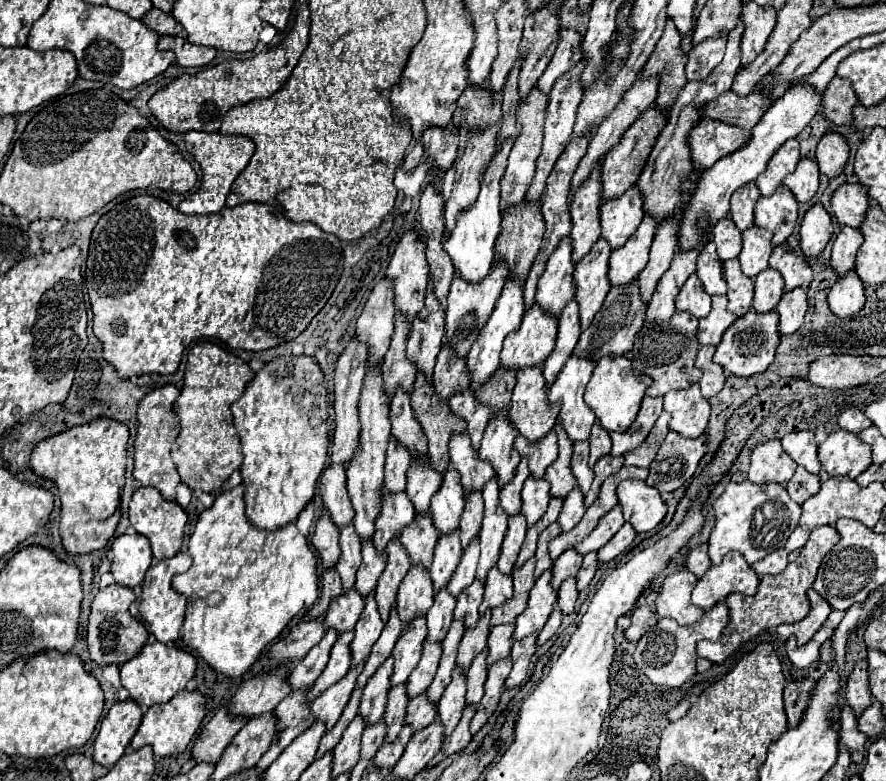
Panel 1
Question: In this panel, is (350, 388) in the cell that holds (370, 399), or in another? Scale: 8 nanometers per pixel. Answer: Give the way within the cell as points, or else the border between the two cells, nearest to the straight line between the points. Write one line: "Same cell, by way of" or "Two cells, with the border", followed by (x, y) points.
Two cells, with the border (347, 466), (359, 449), (361, 423), (358, 403), (367, 368)

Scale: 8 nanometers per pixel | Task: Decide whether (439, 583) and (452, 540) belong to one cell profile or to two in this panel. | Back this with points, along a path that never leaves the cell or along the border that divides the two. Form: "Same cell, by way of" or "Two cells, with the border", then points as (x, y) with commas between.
Same cell, by way of (434, 572), (446, 545)

